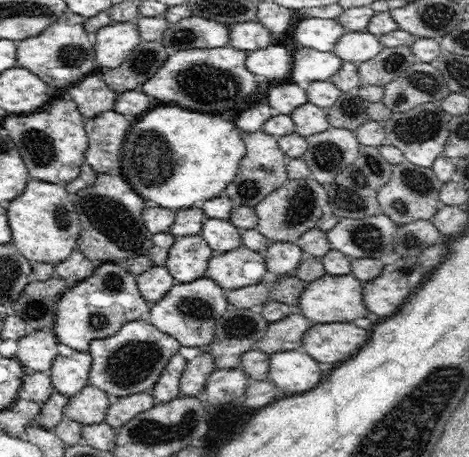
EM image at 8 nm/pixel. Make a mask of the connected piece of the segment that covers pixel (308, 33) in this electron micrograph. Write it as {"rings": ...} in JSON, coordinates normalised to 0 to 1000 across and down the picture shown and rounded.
{"rings":[[[652,35],[629,59],[633,101],[665,103],[684,112],[710,112],[719,88],[738,72],[721,42]]]}

